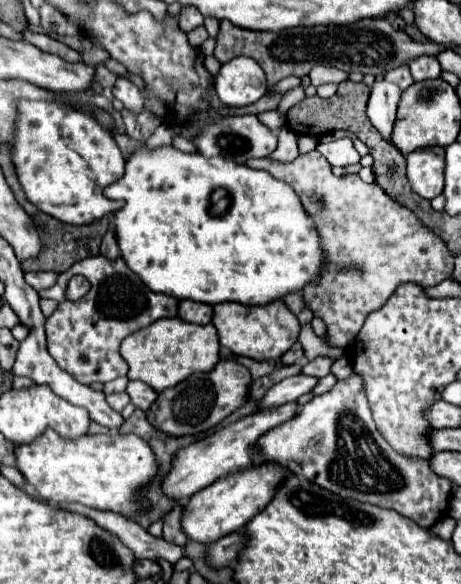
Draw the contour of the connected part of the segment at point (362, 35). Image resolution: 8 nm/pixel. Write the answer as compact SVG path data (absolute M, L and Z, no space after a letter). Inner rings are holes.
M363 18L347 26L295 26L281 32L253 32L233 26L229 20L221 20L221 30L217 34L217 46L213 56L225 64L237 56L253 58L267 76L267 88L273 88L285 76L305 76L317 64L339 68L345 72L361 72L361 74L375 74L381 76L401 64L417 58L421 54L435 56L444 51L445 46L435 42L420 43L411 40L403 30L393 30L387 18Z

